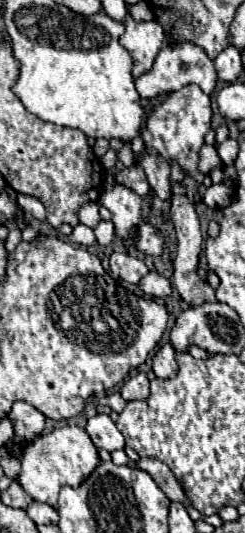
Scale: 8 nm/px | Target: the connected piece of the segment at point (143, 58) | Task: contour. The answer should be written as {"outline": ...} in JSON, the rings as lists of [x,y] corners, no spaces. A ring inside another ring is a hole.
{"outline":[[[127,17],[121,45],[129,51],[129,55],[135,61],[133,77],[137,79],[139,75],[143,75],[151,69],[157,53],[163,49],[163,45],[165,45],[163,29],[157,21],[135,23],[131,17]]]}

